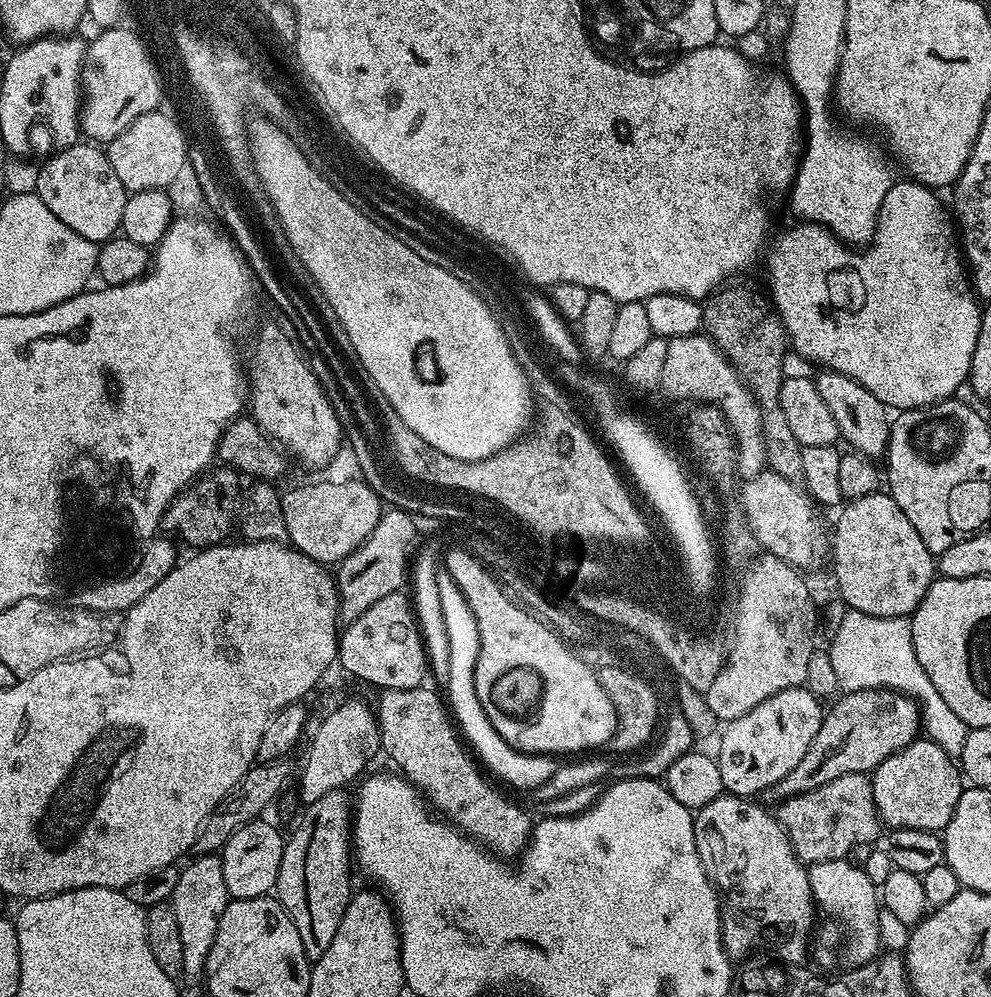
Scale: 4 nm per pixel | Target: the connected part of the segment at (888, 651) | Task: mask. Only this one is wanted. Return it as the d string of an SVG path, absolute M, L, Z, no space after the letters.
M851 610L845 613L836 628L832 648L826 652L833 662L838 688L844 692L890 688L913 697L920 705L922 728L927 739L946 750L949 756L959 757L969 727L958 718L958 714L954 714L954 710L950 710L950 706L946 706L942 694L934 690L934 682L926 678L918 654L914 654L911 623L903 616L871 616Z

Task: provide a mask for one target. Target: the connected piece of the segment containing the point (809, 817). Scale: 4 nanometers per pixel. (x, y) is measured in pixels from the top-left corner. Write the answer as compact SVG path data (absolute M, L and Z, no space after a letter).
M863 772L842 774L842 778L834 778L834 782L818 786L818 790L785 800L775 809L774 815L788 835L796 857L805 865L843 860L858 842L875 845L881 839L882 821L874 806L872 778Z

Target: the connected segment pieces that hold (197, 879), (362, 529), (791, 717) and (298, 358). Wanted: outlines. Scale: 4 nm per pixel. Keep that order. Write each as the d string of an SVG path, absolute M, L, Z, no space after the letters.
M200 854L188 865L183 865L178 886L174 886L174 894L170 901L174 914L178 918L178 930L182 934L182 958L184 959L183 975L196 980L205 975L206 958L210 954L210 946L214 946L214 938L218 934L218 922L226 910L229 894L222 874L219 855Z
M360 478L346 482L318 480L317 484L285 491L280 497L282 515L289 530L288 544L319 564L336 566L370 538L382 515L382 501Z
M801 686L782 690L742 714L742 718L727 721L720 737L718 757L725 793L752 798L786 778L802 762L802 754L810 750L810 742L814 742L814 734L822 726L825 711L822 700Z
M268 328L261 334L252 352L252 365L246 368L246 376L250 381L250 416L281 448L291 455L293 452L302 463L324 470L342 443L340 420L332 409L332 401L326 398L320 380L309 366L305 353L300 353L297 341L291 335L288 336L283 336L276 328Z

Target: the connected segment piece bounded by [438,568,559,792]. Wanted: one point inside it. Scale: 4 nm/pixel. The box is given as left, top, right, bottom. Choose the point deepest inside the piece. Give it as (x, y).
(523, 770)

